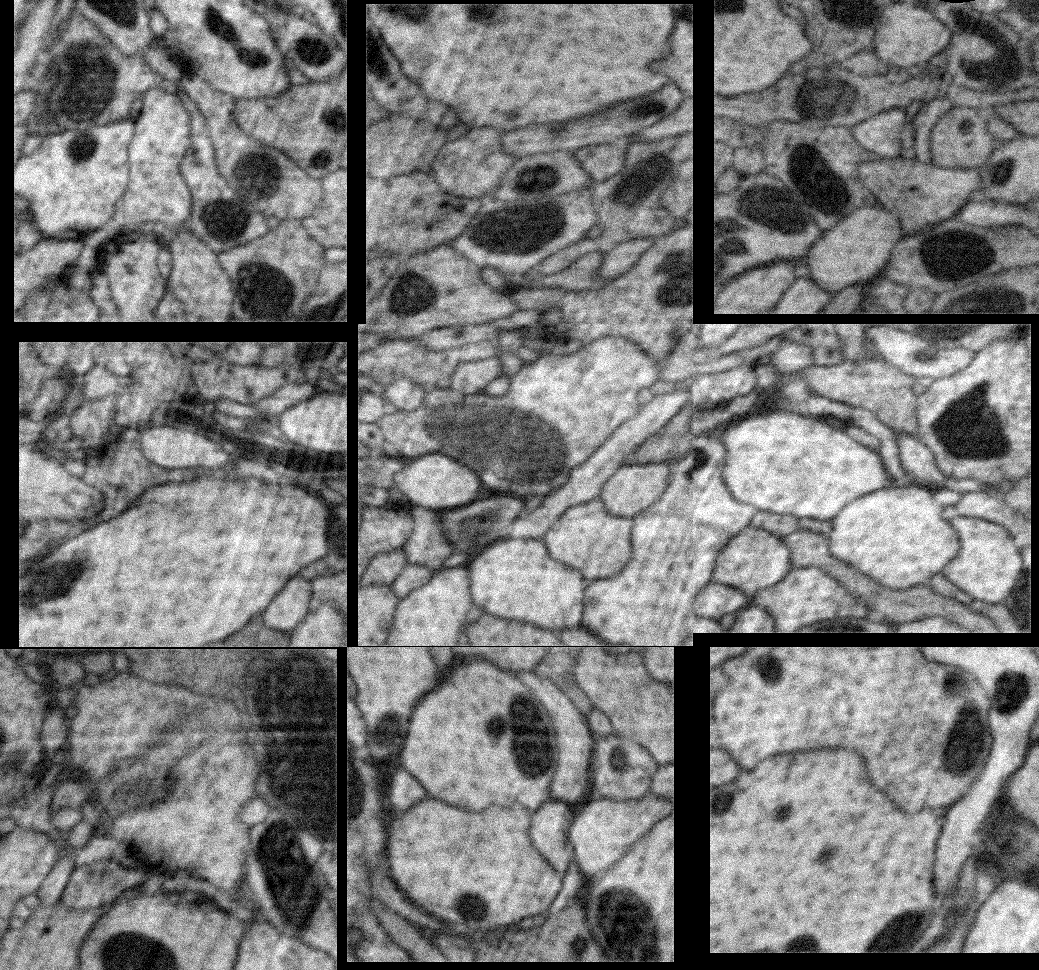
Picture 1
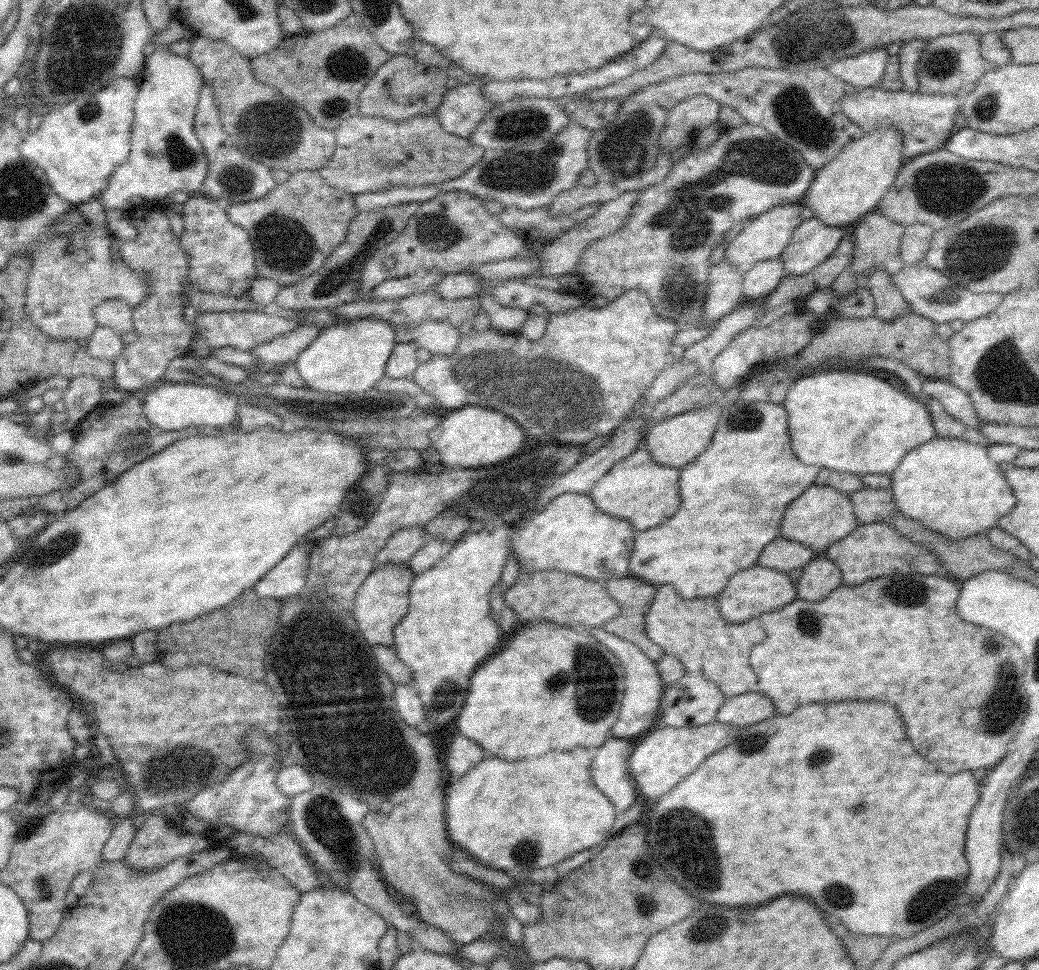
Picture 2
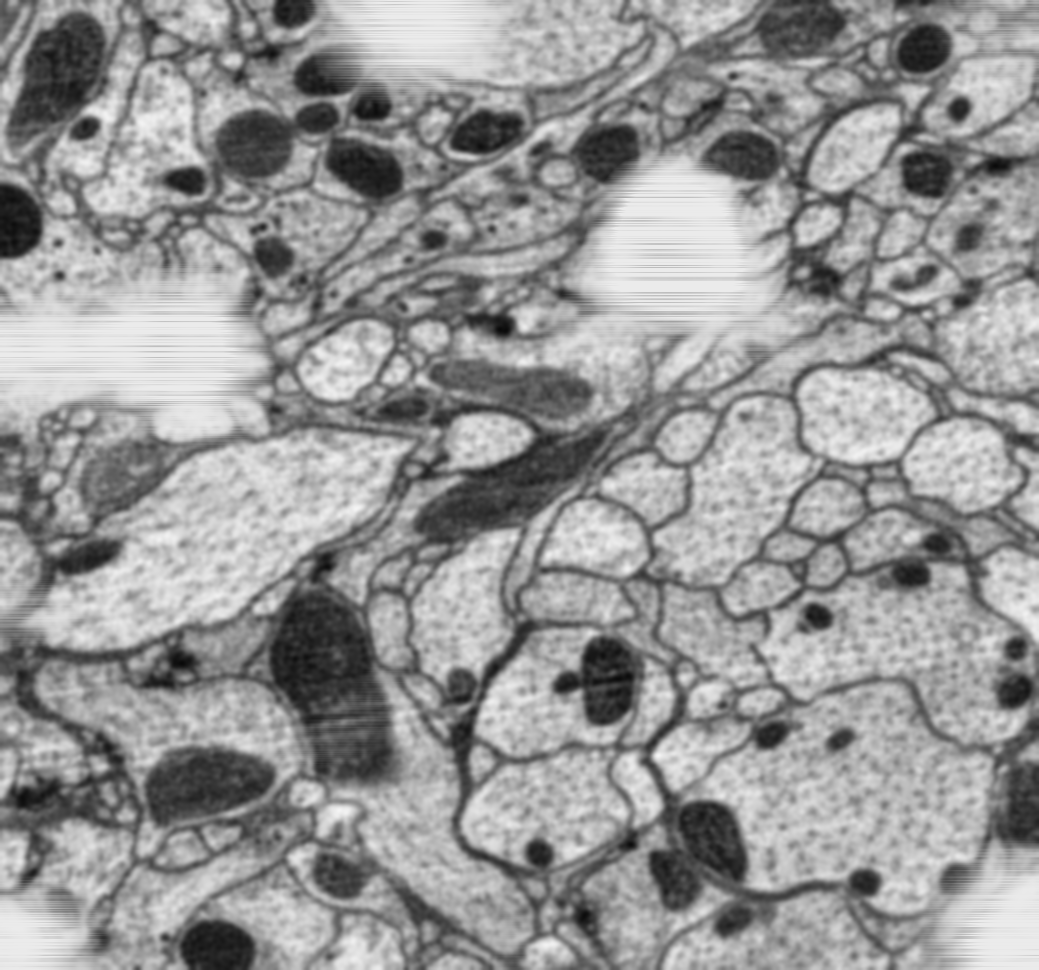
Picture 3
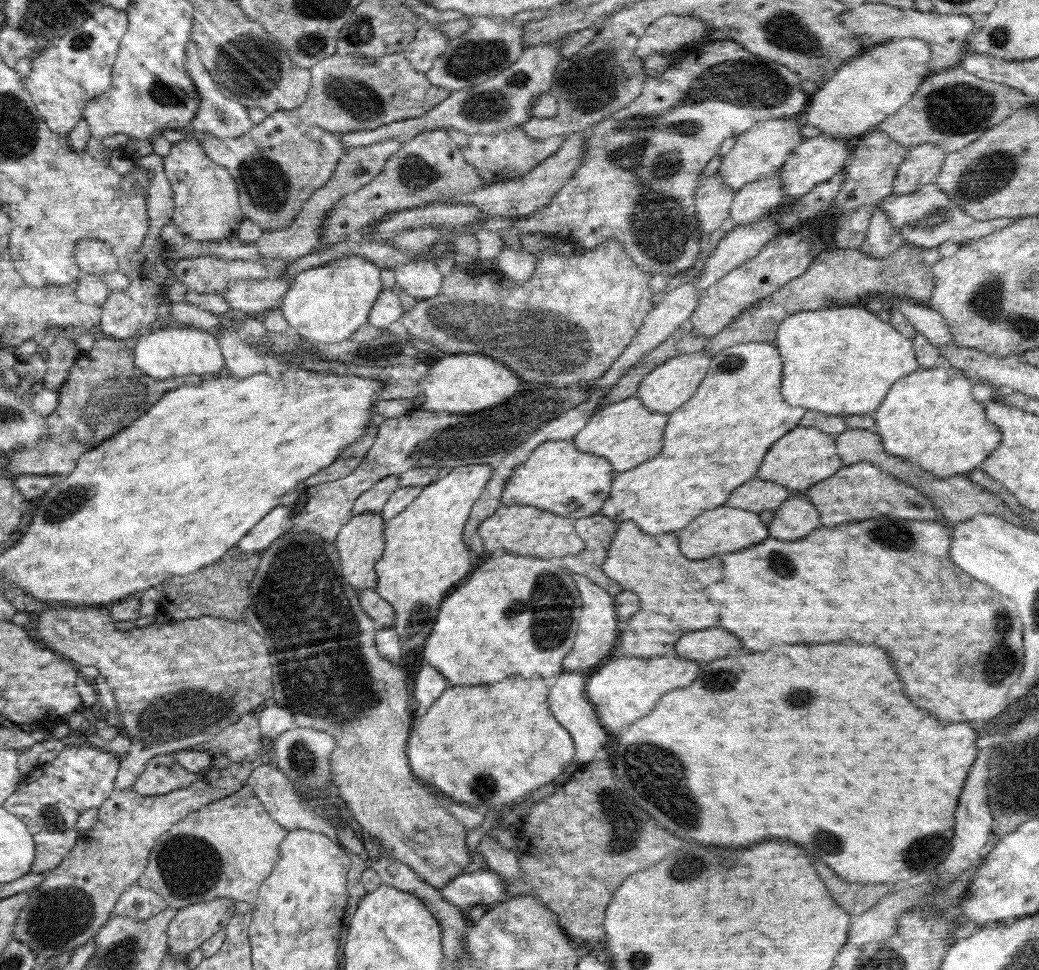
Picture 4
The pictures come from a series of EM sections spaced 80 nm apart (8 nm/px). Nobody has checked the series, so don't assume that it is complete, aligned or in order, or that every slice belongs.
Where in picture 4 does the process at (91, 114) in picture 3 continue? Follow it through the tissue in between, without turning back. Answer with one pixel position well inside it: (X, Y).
(63, 79)

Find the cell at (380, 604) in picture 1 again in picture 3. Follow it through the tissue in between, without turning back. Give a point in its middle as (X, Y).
(388, 612)

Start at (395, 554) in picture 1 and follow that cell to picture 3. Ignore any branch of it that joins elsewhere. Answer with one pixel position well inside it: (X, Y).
(391, 574)

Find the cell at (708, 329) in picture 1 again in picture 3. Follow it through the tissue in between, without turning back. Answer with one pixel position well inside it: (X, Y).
(769, 255)

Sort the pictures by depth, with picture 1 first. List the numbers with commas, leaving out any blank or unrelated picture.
1, 2, 4, 3

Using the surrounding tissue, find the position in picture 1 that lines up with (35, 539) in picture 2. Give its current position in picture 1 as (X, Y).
(56, 556)

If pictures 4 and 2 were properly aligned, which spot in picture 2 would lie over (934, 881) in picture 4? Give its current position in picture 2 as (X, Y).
(942, 928)

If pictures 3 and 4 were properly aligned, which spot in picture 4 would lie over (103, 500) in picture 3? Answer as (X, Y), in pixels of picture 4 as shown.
(93, 434)

